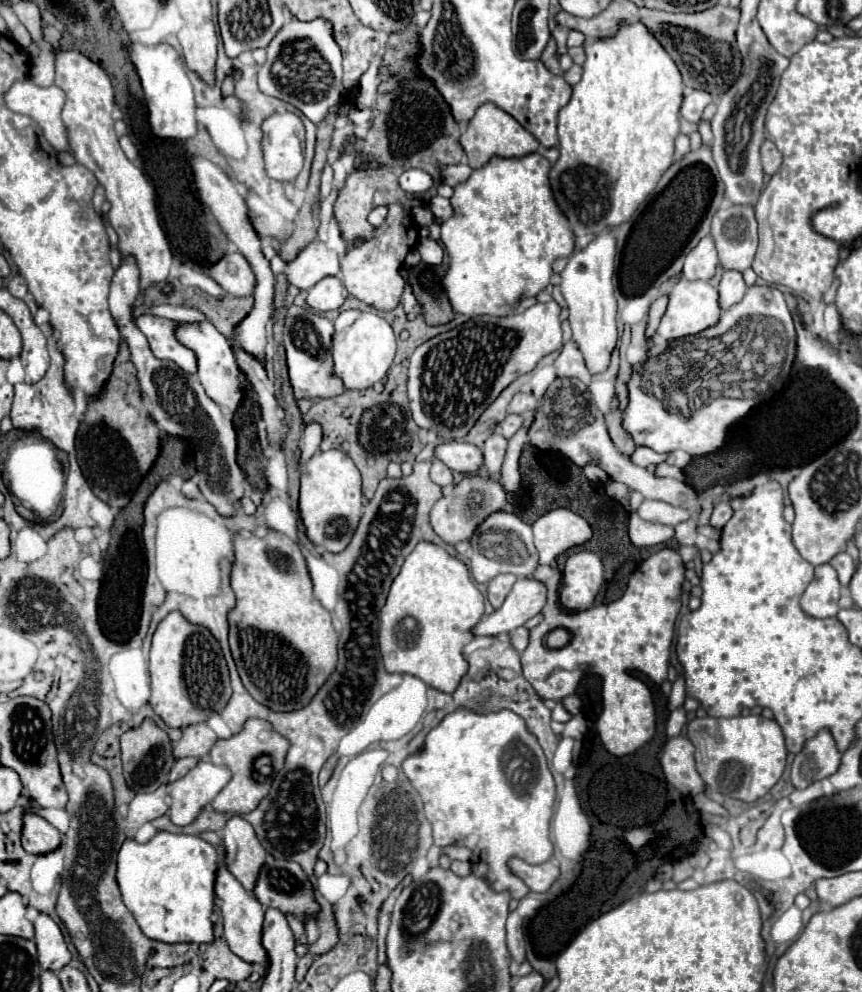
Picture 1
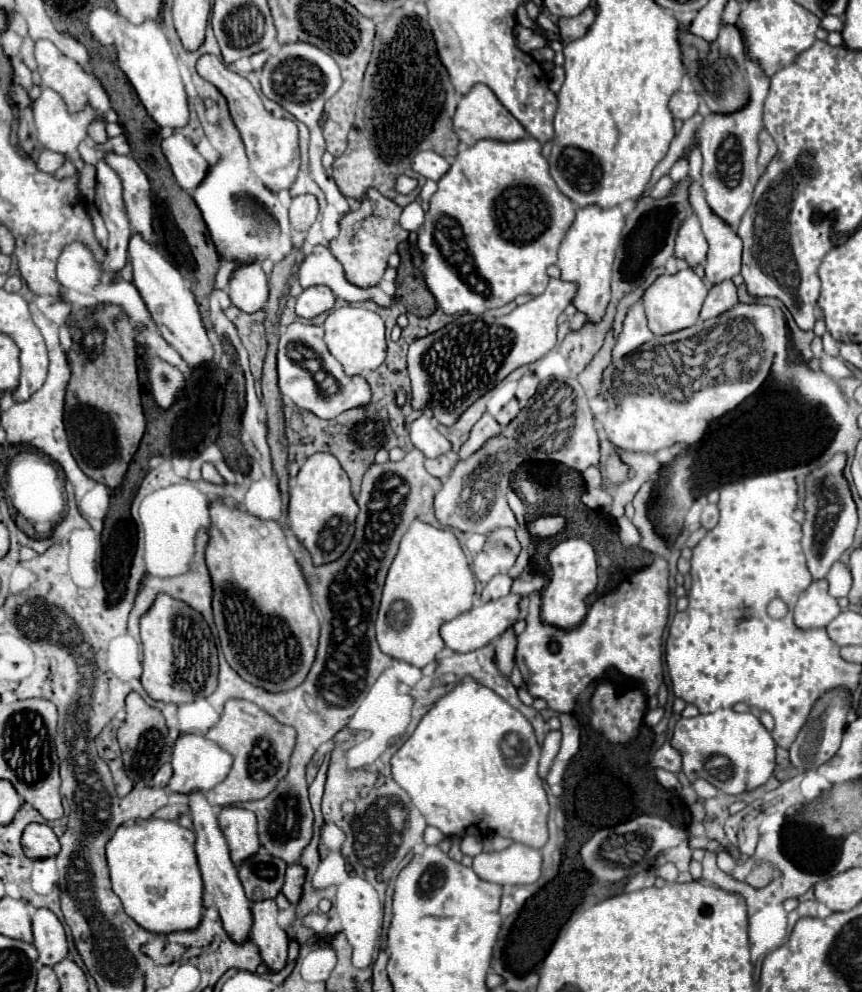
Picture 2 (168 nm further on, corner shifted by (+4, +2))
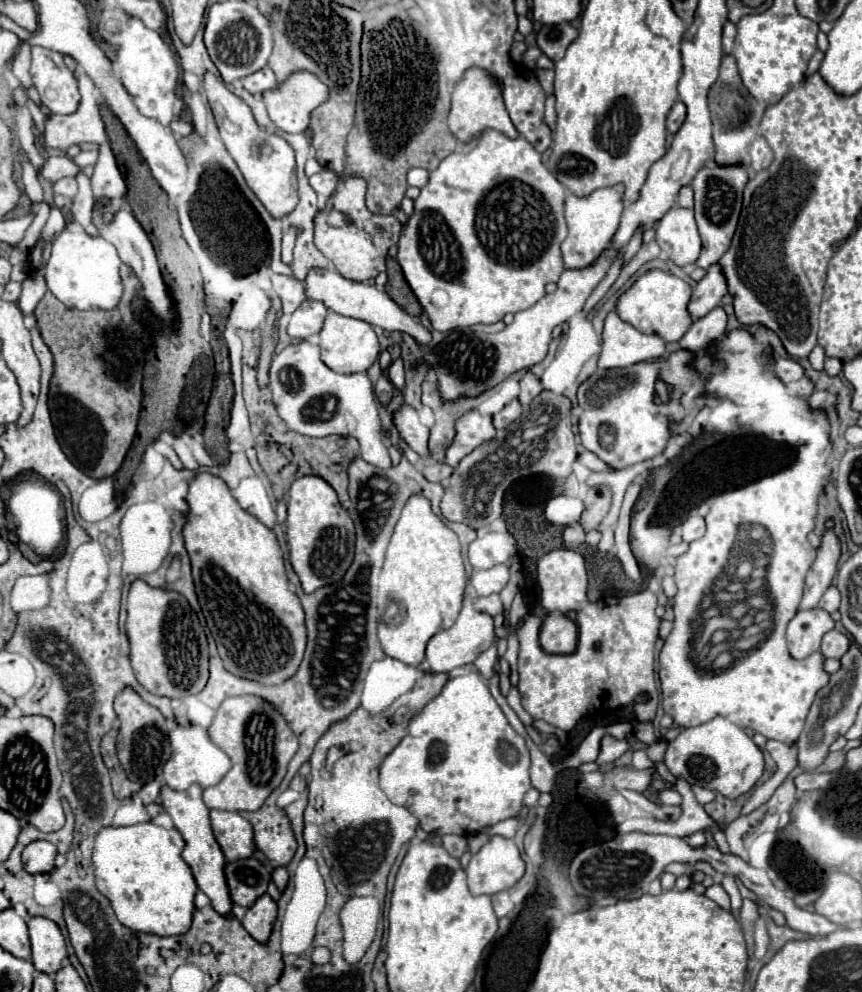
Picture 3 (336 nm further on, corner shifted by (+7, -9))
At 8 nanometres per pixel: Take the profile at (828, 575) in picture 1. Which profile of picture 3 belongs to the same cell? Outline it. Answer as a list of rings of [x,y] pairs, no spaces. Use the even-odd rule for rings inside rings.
[[[822,608],[798,610],[786,630],[790,654],[796,660],[810,656],[812,652],[816,652],[820,648],[822,636],[832,628],[834,628],[834,620]]]

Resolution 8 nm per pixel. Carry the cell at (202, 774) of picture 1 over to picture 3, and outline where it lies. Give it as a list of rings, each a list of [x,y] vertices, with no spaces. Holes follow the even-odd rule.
[[[188,726],[188,728],[174,728],[170,732],[170,744],[172,744],[172,756],[164,766],[164,782],[172,790],[186,790],[192,784],[200,784],[202,788],[216,786],[230,770],[228,754],[220,748],[216,748],[208,740],[208,732],[200,726]]]

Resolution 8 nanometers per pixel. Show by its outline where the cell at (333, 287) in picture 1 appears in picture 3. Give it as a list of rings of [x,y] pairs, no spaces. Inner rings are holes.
[[[304,300],[292,312],[292,318],[290,318],[290,324],[288,324],[288,334],[292,338],[306,340],[312,334],[320,332],[326,316],[328,316],[328,308],[322,302],[318,302],[318,300]]]

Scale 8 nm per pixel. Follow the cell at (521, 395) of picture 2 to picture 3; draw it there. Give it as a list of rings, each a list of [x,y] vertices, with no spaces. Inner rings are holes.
[[[526,372],[526,374],[522,376],[520,388],[522,388],[522,390],[520,390],[518,400],[520,400],[522,406],[528,406],[528,404],[542,392],[542,384],[540,384],[540,380],[538,380],[532,372]]]

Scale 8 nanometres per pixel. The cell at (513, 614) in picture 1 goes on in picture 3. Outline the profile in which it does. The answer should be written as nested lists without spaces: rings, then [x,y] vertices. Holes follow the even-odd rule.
[[[466,596],[464,598],[464,608],[462,608],[458,620],[454,622],[454,626],[450,630],[438,632],[428,642],[426,662],[430,664],[430,672],[452,672],[454,668],[458,668],[462,664],[474,662],[478,658],[478,654],[482,654],[484,650],[488,650],[492,646],[492,642],[496,642],[494,618],[484,614],[484,612],[476,612],[474,606],[472,606],[472,600]]]

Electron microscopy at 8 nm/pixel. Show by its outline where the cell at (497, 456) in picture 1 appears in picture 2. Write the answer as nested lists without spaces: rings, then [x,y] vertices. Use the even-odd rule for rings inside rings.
[[[483,413],[483,417],[473,425],[471,433],[469,433],[469,439],[461,445],[459,449],[459,459],[467,459],[471,453],[475,453],[489,437],[501,433],[501,425],[489,415],[489,413]]]

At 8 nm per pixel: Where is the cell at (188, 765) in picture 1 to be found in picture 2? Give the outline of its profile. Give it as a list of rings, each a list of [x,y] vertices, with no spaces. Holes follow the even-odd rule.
[[[165,763],[165,765],[155,773],[155,777],[153,777],[153,787],[167,787],[167,783],[169,783],[169,779],[171,779],[171,773],[173,773],[171,765]]]

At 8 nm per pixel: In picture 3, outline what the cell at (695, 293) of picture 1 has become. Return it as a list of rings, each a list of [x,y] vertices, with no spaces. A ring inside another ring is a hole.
[[[650,270],[648,274],[638,278],[628,292],[620,296],[616,312],[622,320],[630,322],[636,330],[644,334],[658,334],[664,342],[678,342],[692,326],[692,314],[688,312],[690,298],[692,288],[684,280],[676,278],[670,272]]]

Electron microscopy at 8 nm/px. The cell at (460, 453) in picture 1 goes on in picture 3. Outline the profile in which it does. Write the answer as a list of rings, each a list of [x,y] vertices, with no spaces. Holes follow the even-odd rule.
[[[402,404],[400,410],[394,414],[394,424],[400,432],[400,436],[408,442],[408,446],[418,452],[422,458],[430,458],[430,450],[428,450],[428,438],[430,438],[430,430],[420,422],[418,412],[412,406]]]

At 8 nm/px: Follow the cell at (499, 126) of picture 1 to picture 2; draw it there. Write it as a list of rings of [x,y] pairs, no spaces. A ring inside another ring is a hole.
[[[483,83],[473,85],[473,89],[467,95],[461,97],[461,101],[457,105],[457,111],[453,115],[453,125],[455,125],[455,133],[459,135],[459,139],[467,145],[477,143],[479,139],[517,141],[517,139],[525,137],[523,125],[501,105],[501,101],[495,97],[495,93]]]

